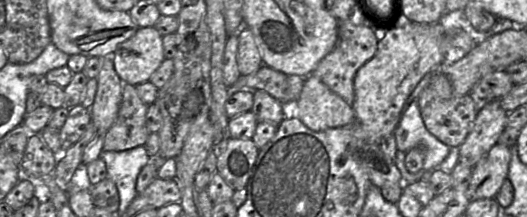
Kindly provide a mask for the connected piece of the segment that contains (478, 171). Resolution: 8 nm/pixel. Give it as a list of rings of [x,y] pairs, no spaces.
[[[496,143],[472,169],[466,191],[470,201],[495,198],[507,178],[511,161],[511,147]]]

